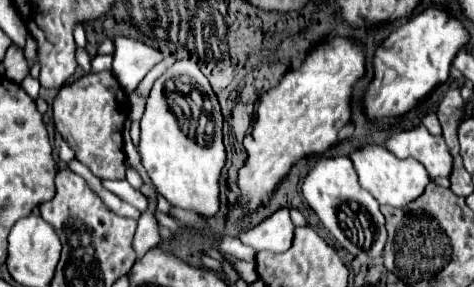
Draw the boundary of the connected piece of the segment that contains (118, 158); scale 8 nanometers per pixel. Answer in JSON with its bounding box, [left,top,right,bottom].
[53,70,129,180]

